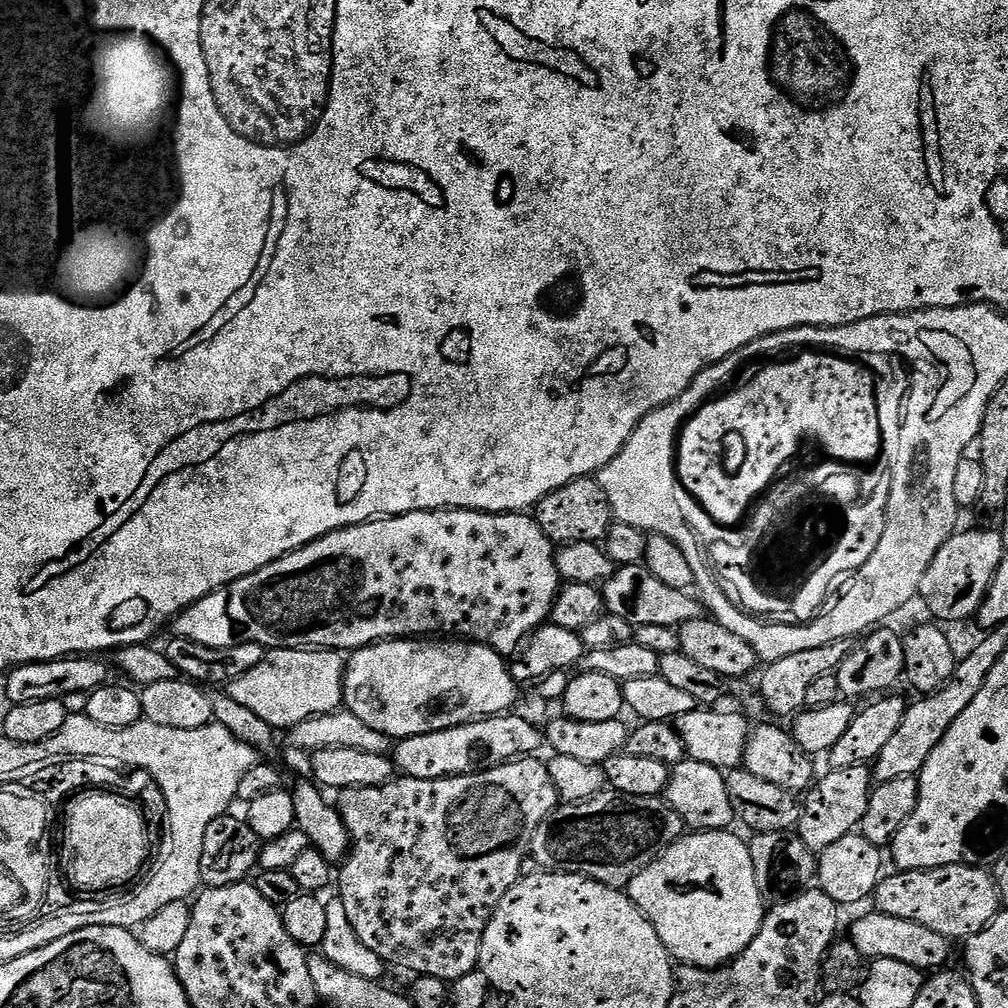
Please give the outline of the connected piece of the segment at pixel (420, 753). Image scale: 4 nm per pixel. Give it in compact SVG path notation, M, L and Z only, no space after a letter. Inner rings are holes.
M501 714L499 716L485 716L483 720L471 720L468 724L459 724L446 730L438 730L430 734L418 734L399 741L394 748L394 764L403 775L419 780L437 780L447 776L466 776L470 772L482 772L490 768L497 768L509 760L528 758L542 748L542 732L535 728L524 716L516 714Z

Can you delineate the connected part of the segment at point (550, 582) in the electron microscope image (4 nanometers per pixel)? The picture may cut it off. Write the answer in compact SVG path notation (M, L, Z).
M442 508L438 512L407 512L401 516L385 516L370 520L366 524L354 524L350 528L340 528L337 532L331 532L329 536L323 536L321 540L314 541L313 544L302 546L298 550L294 550L290 554L286 554L282 558L278 558L273 564L266 565L262 570L258 570L249 576L243 576L241 580L235 580L233 584L228 584L225 588L214 590L210 594L206 594L206 598L202 598L198 602L194 602L186 610L182 610L176 616L176 619L171 621L170 632L173 637L181 640L189 640L190 642L198 642L202 646L214 646L215 648L229 648L235 644L262 644L265 649L271 650L274 648L310 648L313 650L355 650L364 648L367 644L374 644L381 640L398 640L401 638L432 638L439 634L444 638L463 638L469 642L484 644L488 648L492 648L495 652L501 654L515 653L527 641L528 637L545 623L551 617L552 603L556 600L556 593L560 591L562 581L558 570L556 569L556 553L554 551L553 541L548 539L548 535L537 526L535 519L528 514L517 514L514 512L475 512L469 508Z

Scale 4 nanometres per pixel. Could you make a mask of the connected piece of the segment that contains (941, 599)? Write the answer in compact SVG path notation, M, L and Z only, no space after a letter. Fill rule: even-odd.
M988 528L957 531L944 543L942 550L934 554L934 562L930 562L926 574L922 574L918 594L937 621L968 620L971 616L973 619L979 613L994 574L1004 559L1004 540L998 533L991 532Z

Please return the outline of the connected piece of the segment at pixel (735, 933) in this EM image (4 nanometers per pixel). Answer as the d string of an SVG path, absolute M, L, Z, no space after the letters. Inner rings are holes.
M696 830L685 834L656 860L651 860L628 884L628 896L652 923L654 930L658 930L658 938L662 938L662 946L666 946L669 956L681 965L718 968L721 964L727 964L742 954L750 942L754 942L762 926L766 902L761 898L758 882L754 878L754 862L746 840L734 833L732 830Z

